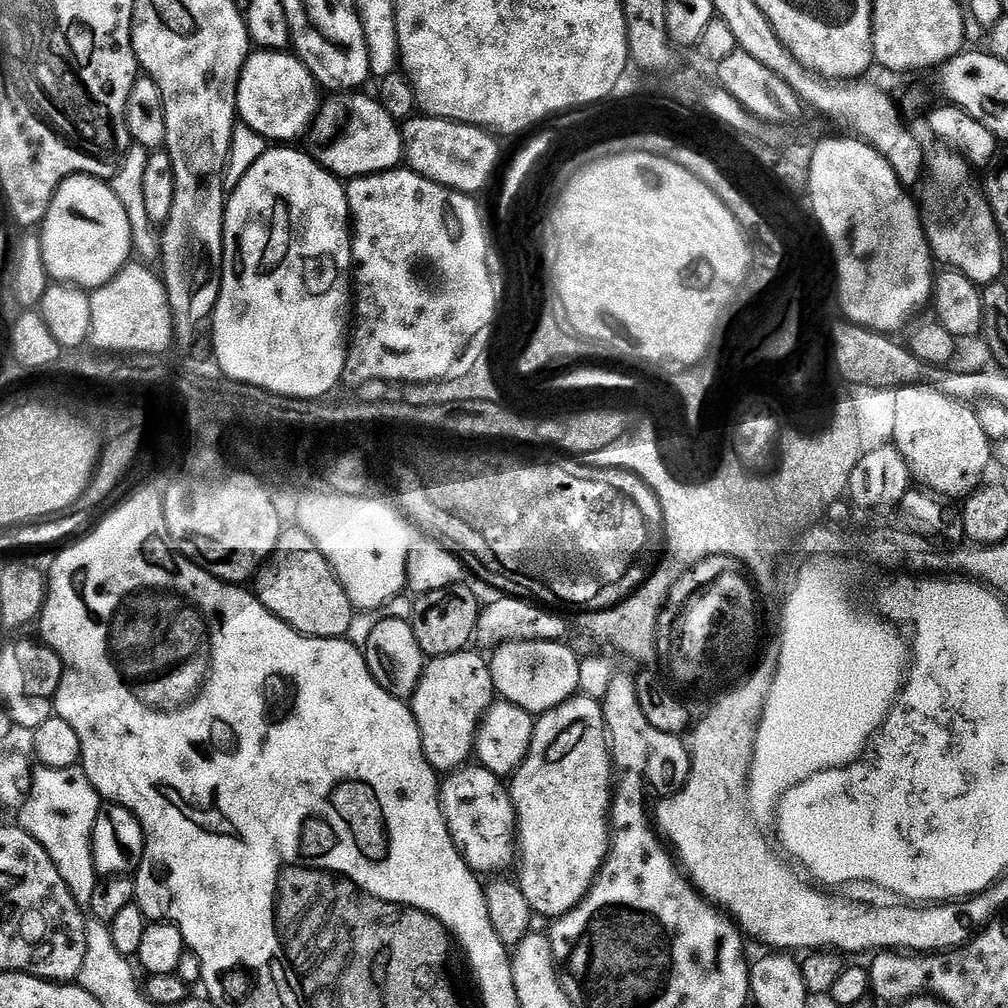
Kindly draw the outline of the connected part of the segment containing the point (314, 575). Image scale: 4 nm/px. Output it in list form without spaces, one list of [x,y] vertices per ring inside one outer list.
[[[315,550],[307,551],[288,552],[285,556],[277,555],[269,559],[255,577],[254,595],[260,599],[262,606],[266,606],[266,610],[303,636],[323,640],[347,637],[354,615],[350,598],[336,577],[336,572],[329,566],[328,559]]]

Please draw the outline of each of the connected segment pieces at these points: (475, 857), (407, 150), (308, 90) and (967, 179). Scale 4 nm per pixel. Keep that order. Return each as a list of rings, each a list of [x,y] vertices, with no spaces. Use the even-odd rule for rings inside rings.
[[[466,766],[461,770],[457,770],[451,774],[443,777],[440,785],[440,805],[444,807],[444,817],[448,823],[448,829],[452,835],[453,840],[456,842],[456,847],[459,848],[461,856],[467,862],[468,867],[472,869],[473,873],[481,874],[480,872],[498,872],[494,874],[504,874],[508,867],[512,863],[517,863],[518,860],[518,825],[516,823],[516,808],[512,805],[512,794],[511,791],[506,787],[505,781],[501,777],[496,776],[490,770],[486,770],[483,766]]]
[[[427,114],[413,115],[402,124],[402,156],[407,167],[422,178],[445,179],[459,187],[476,188],[484,183],[486,162],[495,159],[496,148],[481,131],[456,128],[456,122]]]
[[[255,51],[240,76],[237,96],[239,119],[268,142],[292,142],[311,127],[321,99],[317,82],[298,57],[288,52]],[[291,55],[291,56],[290,56]]]
[[[955,151],[940,152],[937,156],[929,155],[926,160],[926,175],[922,180],[924,186],[924,204],[922,200],[922,216],[926,221],[926,235],[930,251],[937,261],[940,260],[949,269],[960,272],[967,280],[977,286],[992,284],[1001,279],[1004,272],[1005,237],[1000,235],[1000,228],[988,204],[987,195],[972,181],[973,173],[969,165]]]

